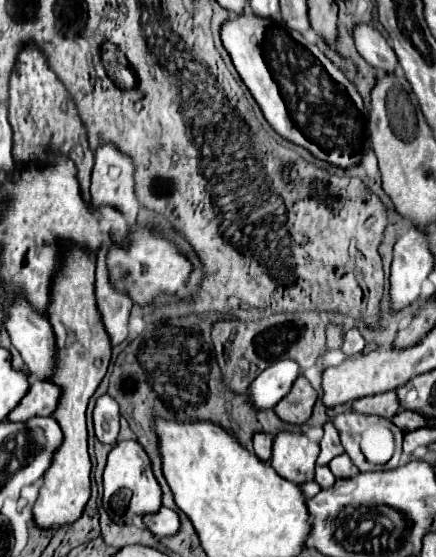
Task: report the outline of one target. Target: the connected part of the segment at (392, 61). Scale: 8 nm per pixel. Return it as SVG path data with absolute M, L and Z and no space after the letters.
M356 25L354 43L358 53L378 71L378 73L396 73L398 57L394 57L392 45L380 35L372 25Z

